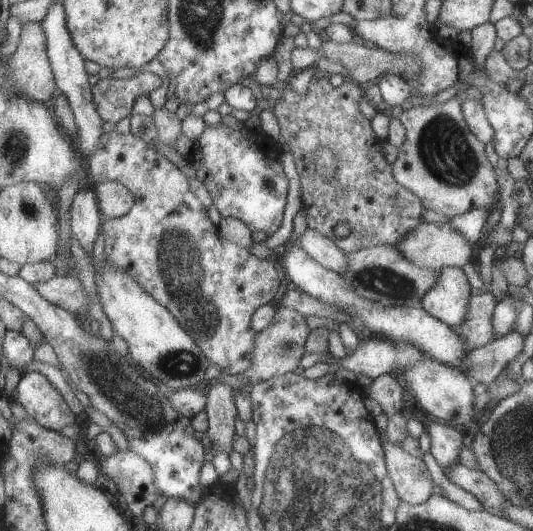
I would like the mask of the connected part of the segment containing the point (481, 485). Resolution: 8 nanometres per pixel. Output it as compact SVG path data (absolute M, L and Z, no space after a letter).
M460 463L452 465L451 470L444 468L442 471L450 482L475 497L482 509L503 515L503 509L510 506L497 485L482 471L464 467Z

